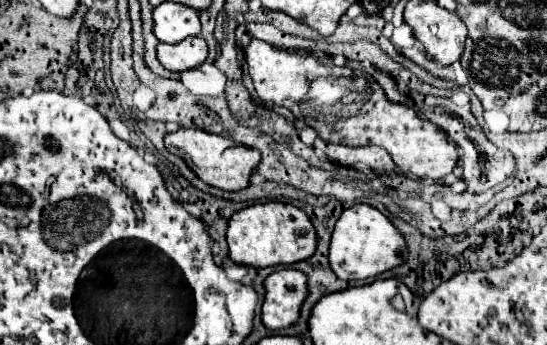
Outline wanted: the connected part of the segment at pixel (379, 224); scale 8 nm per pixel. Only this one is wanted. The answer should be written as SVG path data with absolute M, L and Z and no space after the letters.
M354 205L336 221L330 239L330 267L342 281L366 281L408 261L408 245L390 219L372 205Z

